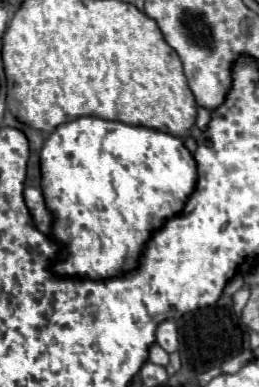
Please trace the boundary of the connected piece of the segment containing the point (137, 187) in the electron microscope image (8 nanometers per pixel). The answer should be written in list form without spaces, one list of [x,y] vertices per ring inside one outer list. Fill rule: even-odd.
[[[79,117],[59,125],[41,149],[41,189],[47,209],[55,215],[51,235],[65,247],[63,259],[53,265],[53,271],[61,277],[105,279],[135,269],[151,233],[159,229],[167,217],[179,213],[183,201],[193,193],[195,171],[197,163],[193,155],[183,141],[171,133],[99,117]]]

